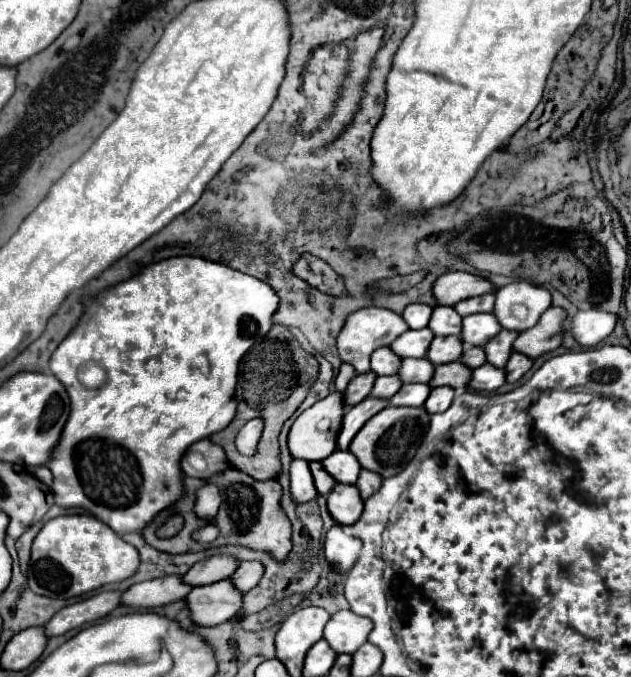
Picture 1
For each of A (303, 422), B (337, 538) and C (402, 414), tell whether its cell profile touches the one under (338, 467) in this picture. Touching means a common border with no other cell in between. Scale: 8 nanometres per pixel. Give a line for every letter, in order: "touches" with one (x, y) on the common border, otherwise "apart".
A: touches (329, 455)
B: apart
C: touches (356, 457)

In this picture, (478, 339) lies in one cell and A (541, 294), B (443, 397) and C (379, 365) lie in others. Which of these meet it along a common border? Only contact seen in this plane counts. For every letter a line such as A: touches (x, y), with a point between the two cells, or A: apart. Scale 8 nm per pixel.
A: touches (497, 320)
B: apart
C: apart

